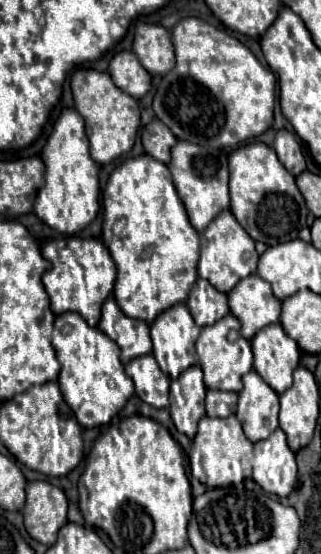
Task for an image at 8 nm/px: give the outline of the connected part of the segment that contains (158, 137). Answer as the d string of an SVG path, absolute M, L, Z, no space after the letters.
M153 119L143 129L141 141L143 141L143 149L147 155L167 165L171 161L171 147L177 143L177 137L173 137L173 133L169 133L169 129L161 125L161 121Z

